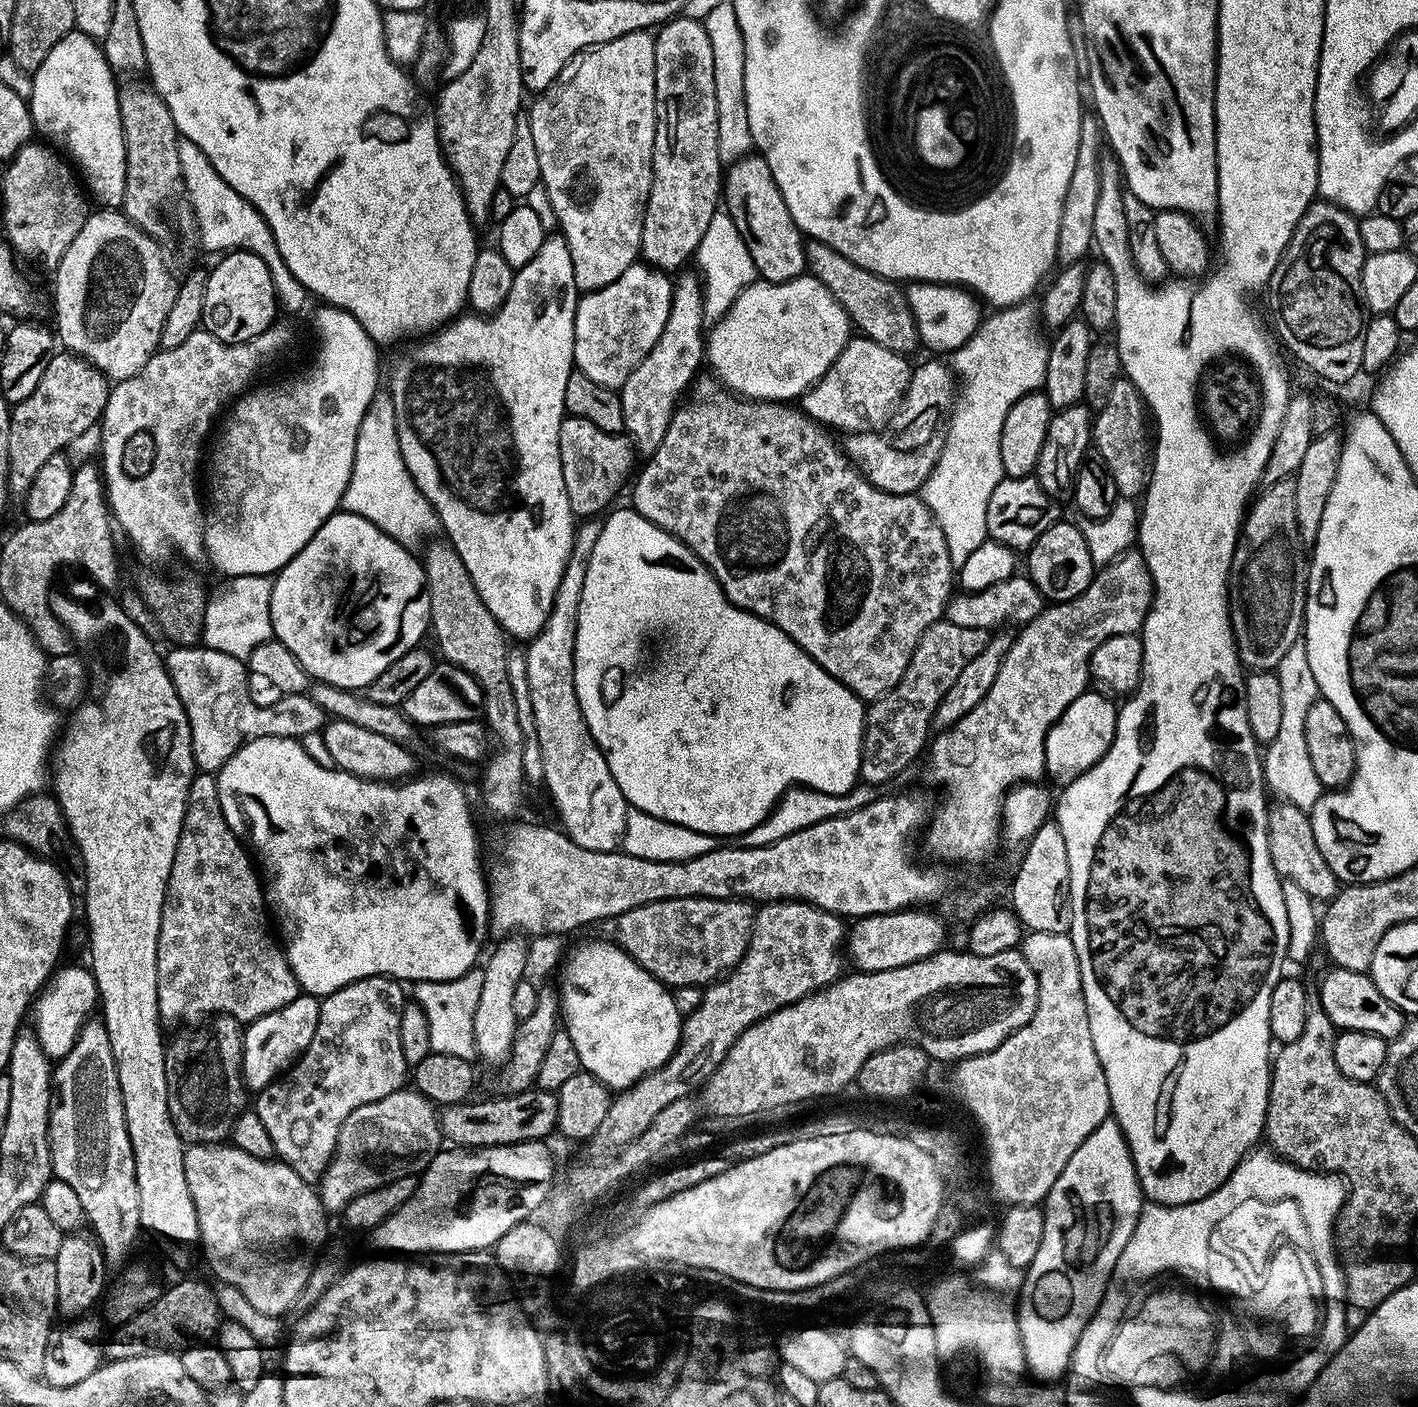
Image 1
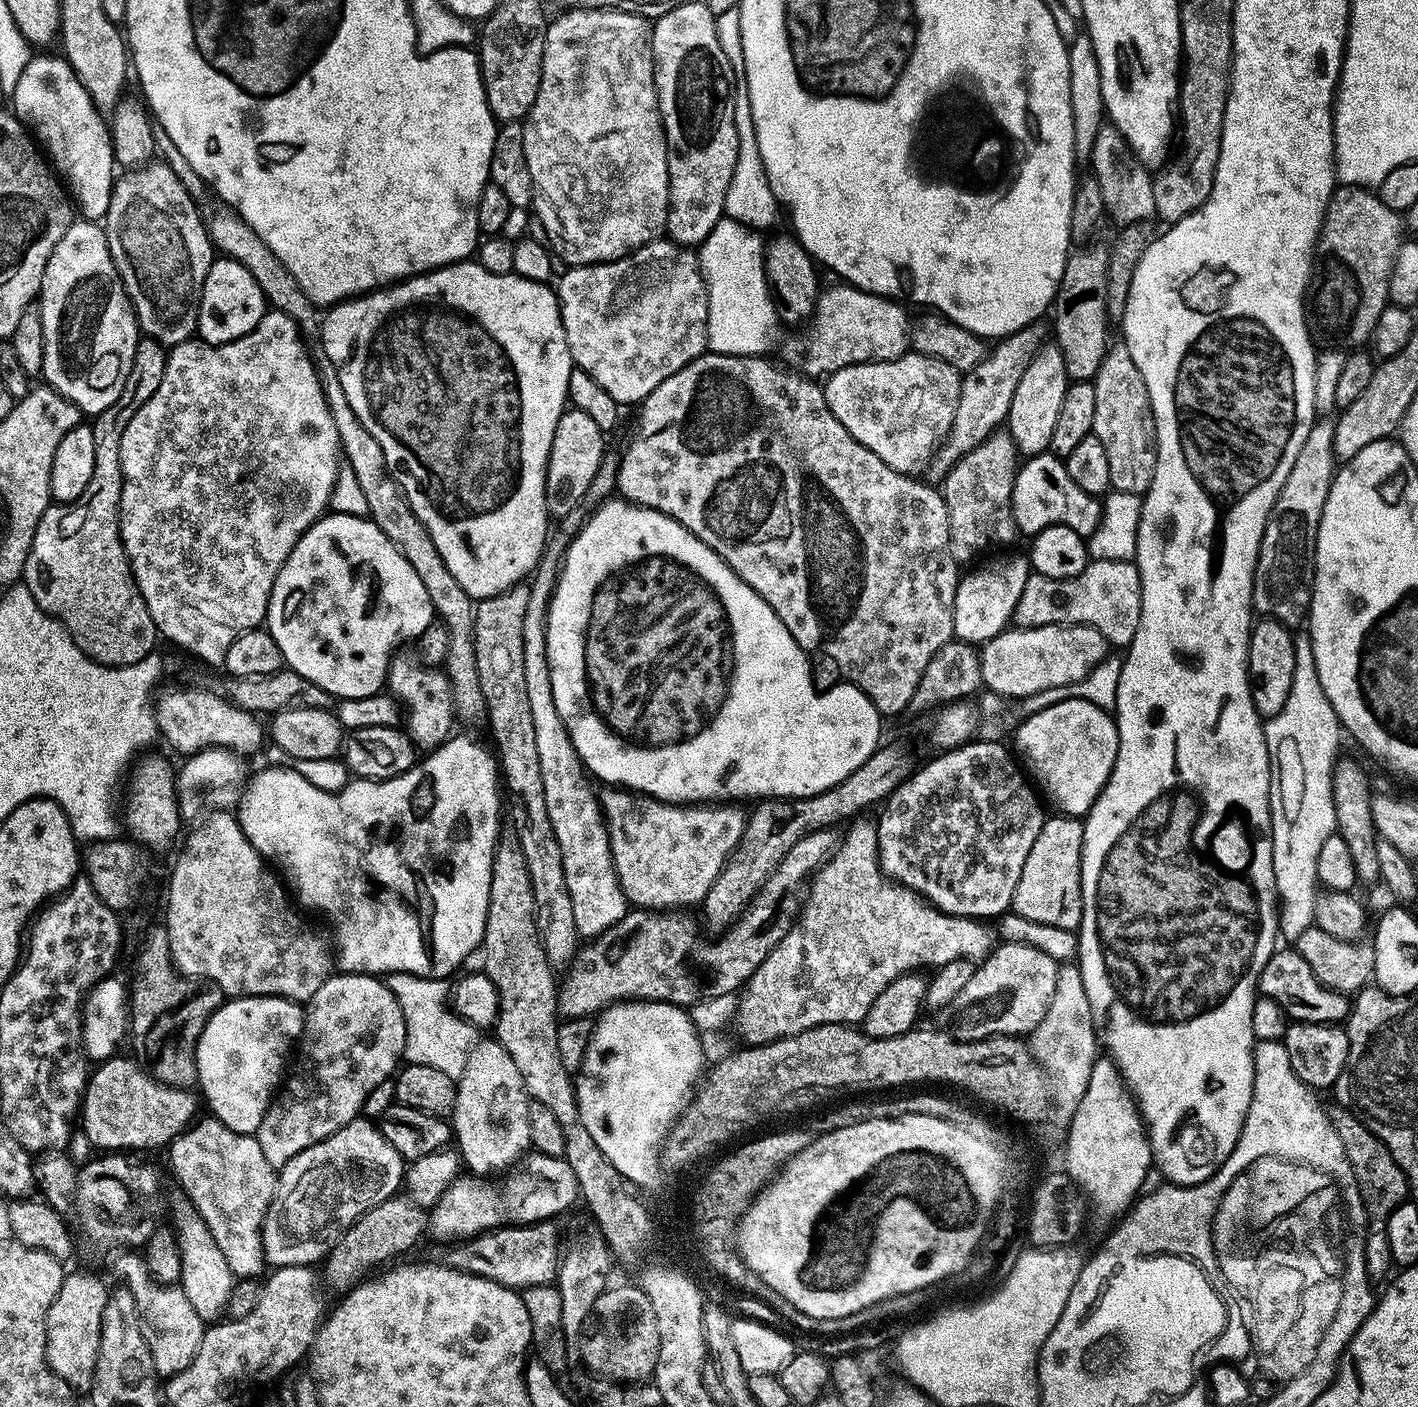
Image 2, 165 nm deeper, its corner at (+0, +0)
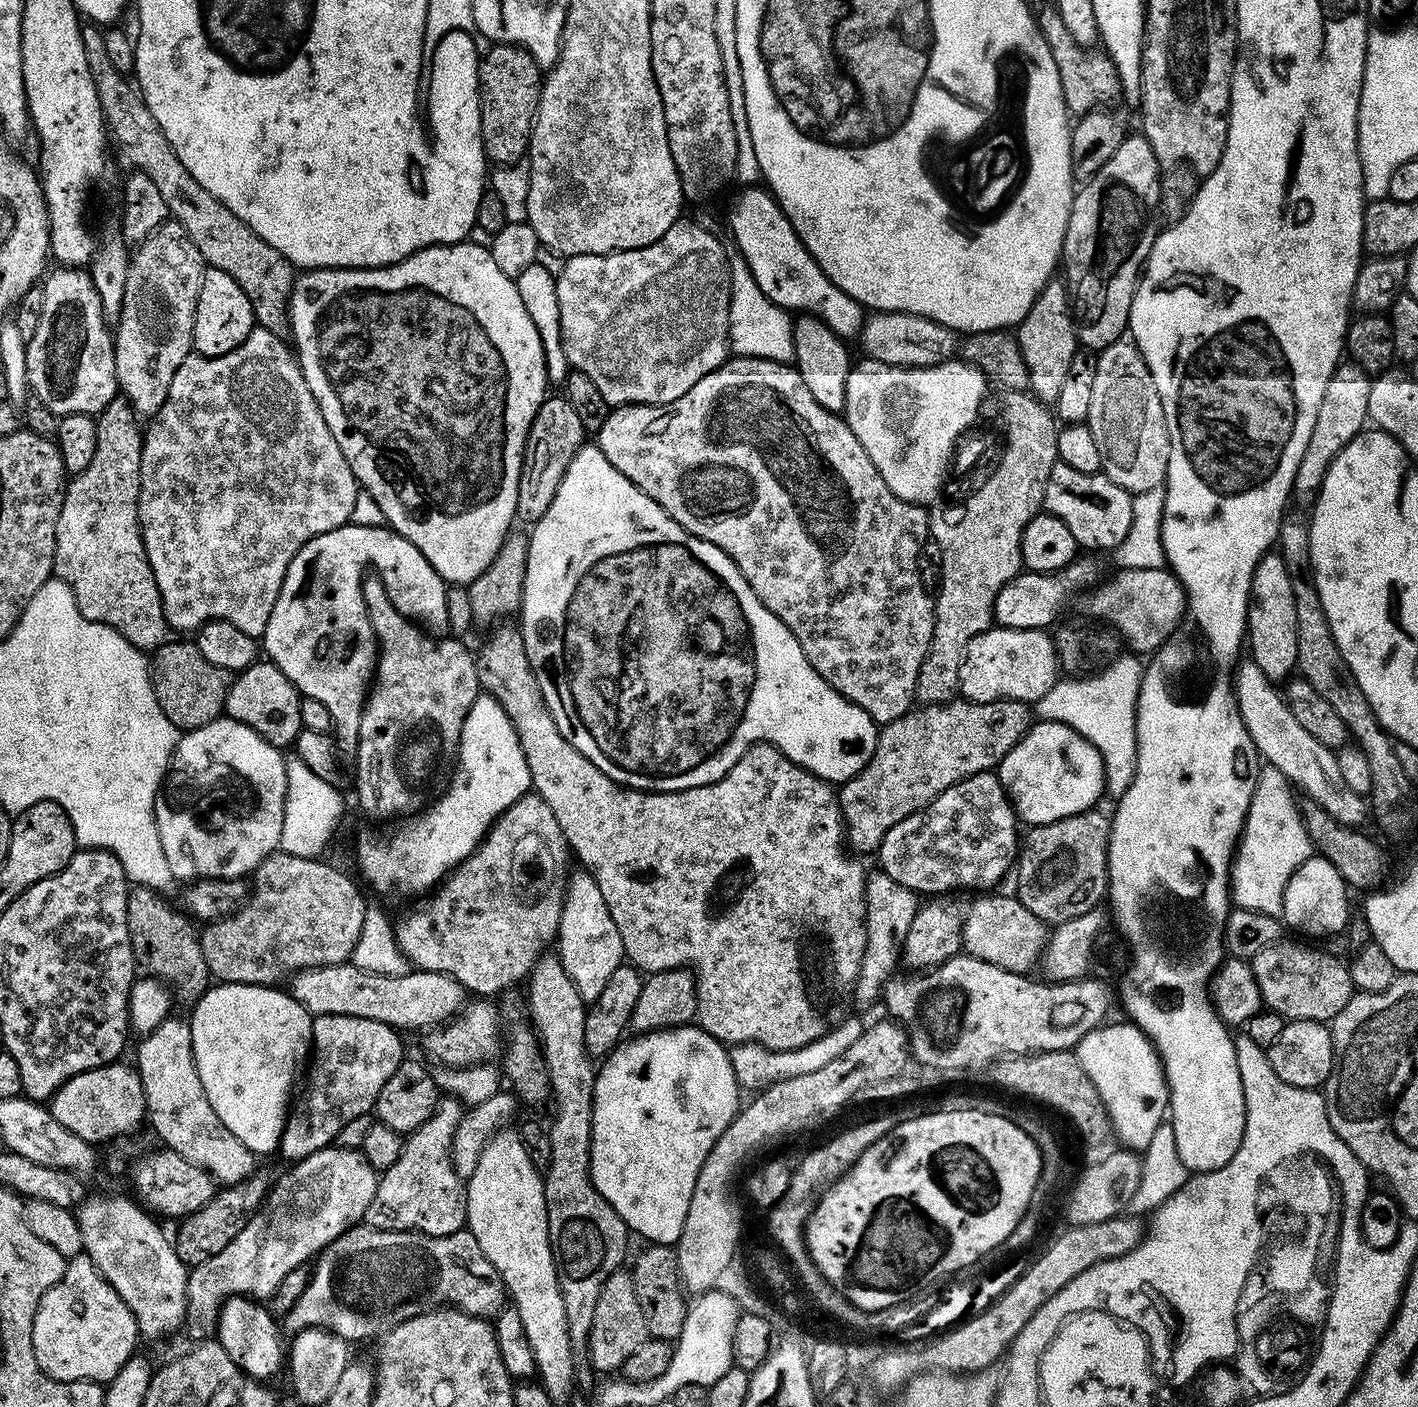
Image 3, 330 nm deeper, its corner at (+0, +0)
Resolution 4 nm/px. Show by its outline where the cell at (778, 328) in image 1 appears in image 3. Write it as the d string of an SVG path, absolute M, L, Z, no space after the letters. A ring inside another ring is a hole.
M876 312L865 319L858 343L864 347L863 355L883 364L897 364L900 368L929 368L944 364L958 352L958 336L945 324L915 316L909 312Z

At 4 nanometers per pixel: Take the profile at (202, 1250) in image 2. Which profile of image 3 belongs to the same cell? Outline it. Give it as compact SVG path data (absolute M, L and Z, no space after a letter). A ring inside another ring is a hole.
M237 1295L229 1296L221 1303L214 1336L219 1340L222 1350L226 1350L226 1354L230 1354L232 1361L248 1376L268 1382L279 1368L281 1371L286 1360L286 1344L280 1341L280 1332L282 1328L277 1317L263 1303Z

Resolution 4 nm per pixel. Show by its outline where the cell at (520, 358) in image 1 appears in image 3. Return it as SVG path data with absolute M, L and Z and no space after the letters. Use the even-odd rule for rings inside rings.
M472 243L435 244L433 248L424 248L421 252L407 256L396 264L388 264L384 268L313 268L295 277L292 297L288 299L288 327L290 329L290 340L294 345L296 363L300 366L300 373L306 378L306 386L310 386L310 394L314 394L314 398L322 410L322 418L326 418L326 426L330 426L330 434L334 434L334 442L338 442L338 450L342 450L350 470L355 474L357 485L363 491L368 492L370 498L374 498L374 502L378 502L387 527L397 532L398 535L405 536L414 546L418 546L418 550L424 555L426 562L430 562L430 566L434 566L434 570L445 582L449 585L465 586L472 584L474 578L478 578L478 574L482 574L482 570L486 570L486 566L490 566L490 562L494 562L494 554L498 554L502 542L508 537L509 532L513 531L516 507L518 506L518 482L522 474L524 443L542 402L550 392L542 338L538 334L538 326L534 326L534 322L530 320L530 314L526 312L526 306L522 306L522 298L518 294L515 279L502 274L502 270L498 270L498 265L495 264L491 251L485 245L483 248L480 244Z

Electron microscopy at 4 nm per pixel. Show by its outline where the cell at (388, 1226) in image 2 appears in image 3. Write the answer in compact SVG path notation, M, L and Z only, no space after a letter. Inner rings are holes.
M441 1099L430 1119L403 1141L394 1166L390 1166L379 1177L377 1193L366 1215L371 1227L385 1230L417 1228L425 1236L448 1236L465 1227L466 1184L454 1167L452 1146L461 1119L460 1100Z

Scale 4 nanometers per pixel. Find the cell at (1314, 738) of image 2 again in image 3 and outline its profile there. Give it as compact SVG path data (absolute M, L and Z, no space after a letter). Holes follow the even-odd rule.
M1269 763L1261 767L1254 794L1250 798L1250 810L1244 819L1238 853L1234 858L1234 900L1241 909L1279 917L1284 911L1284 891L1294 870L1298 870L1298 866L1302 866L1302 862L1306 862L1314 854L1312 839L1304 825L1304 813L1301 805L1296 805L1296 796L1292 790L1294 791L1293 785L1282 771Z

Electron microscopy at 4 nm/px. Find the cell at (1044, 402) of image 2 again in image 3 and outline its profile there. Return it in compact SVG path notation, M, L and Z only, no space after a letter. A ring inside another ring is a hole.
M1053 278L1044 285L1044 289L1036 295L1036 301L1030 306L1026 318L1015 329L1014 335L1020 343L1022 358L1026 362L1031 395L1043 404L1055 405L1058 393L1062 390L1062 382L1066 379L1070 358L1074 358L1078 350L1076 326L1072 322L1068 289L1063 279Z

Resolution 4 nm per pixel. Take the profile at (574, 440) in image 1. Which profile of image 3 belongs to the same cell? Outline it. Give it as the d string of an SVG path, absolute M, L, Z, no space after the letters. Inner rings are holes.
M549 395L542 402L538 414L528 431L524 443L524 457L522 458L522 474L518 482L518 506L516 520L524 526L536 524L554 502L554 494L558 494L558 486L570 466L576 451L585 443L586 433L582 421L574 406L563 395Z

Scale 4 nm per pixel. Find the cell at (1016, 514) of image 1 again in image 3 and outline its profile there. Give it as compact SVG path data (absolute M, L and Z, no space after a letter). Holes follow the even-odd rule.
M1057 462L1054 470L1050 470L1050 478L1046 482L1043 511L1049 516L1057 516L1062 522L1066 522L1066 530L1074 534L1076 543L1081 549L1114 550L1130 530L1132 498L1133 493L1110 482L1110 478L1105 476L1103 471L1082 474L1082 470L1074 470L1074 466Z

